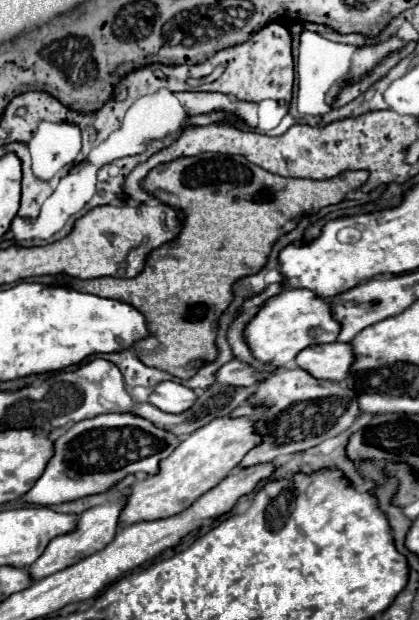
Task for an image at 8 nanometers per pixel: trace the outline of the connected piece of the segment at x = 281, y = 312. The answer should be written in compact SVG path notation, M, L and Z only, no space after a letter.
M284 290L260 306L256 316L244 328L244 340L256 360L272 366L284 366L294 360L300 350L312 344L334 342L338 332L340 324L332 318L328 300L318 298L308 290Z

